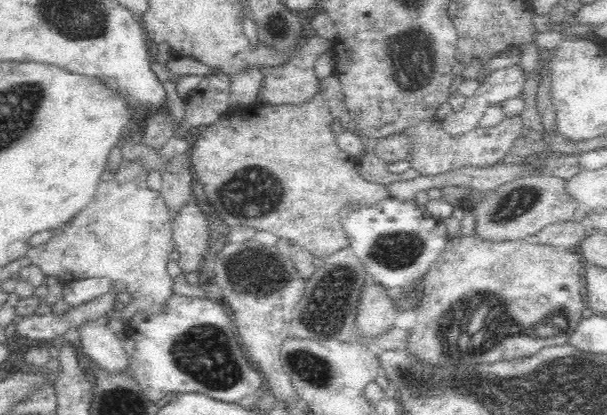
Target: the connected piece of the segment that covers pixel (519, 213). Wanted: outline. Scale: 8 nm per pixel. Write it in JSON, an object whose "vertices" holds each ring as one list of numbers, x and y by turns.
{"vertices":[[521,177,511,181,509,185,501,185,501,189,493,191,489,199,483,199,475,209,477,215,477,235,489,241,509,241,523,237,533,237,543,231,547,225,559,221,573,221,583,211,581,201,567,193,567,179,563,177]]}

